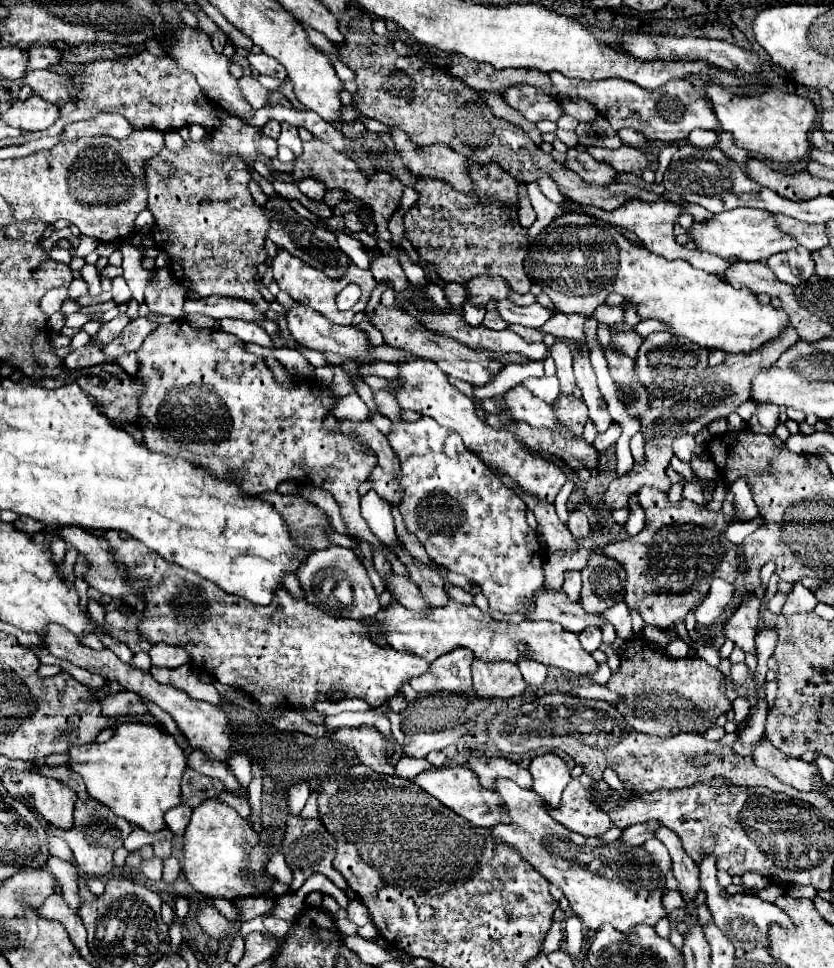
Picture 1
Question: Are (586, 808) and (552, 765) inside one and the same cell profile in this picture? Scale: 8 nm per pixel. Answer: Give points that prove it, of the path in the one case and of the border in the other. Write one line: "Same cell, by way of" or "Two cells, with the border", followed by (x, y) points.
Two cells, with the border (549, 808), (553, 807), (554, 809), (559, 809), (561, 807), (562, 793), (564, 792), (564, 789), (569, 785), (569, 782), (573, 779)

